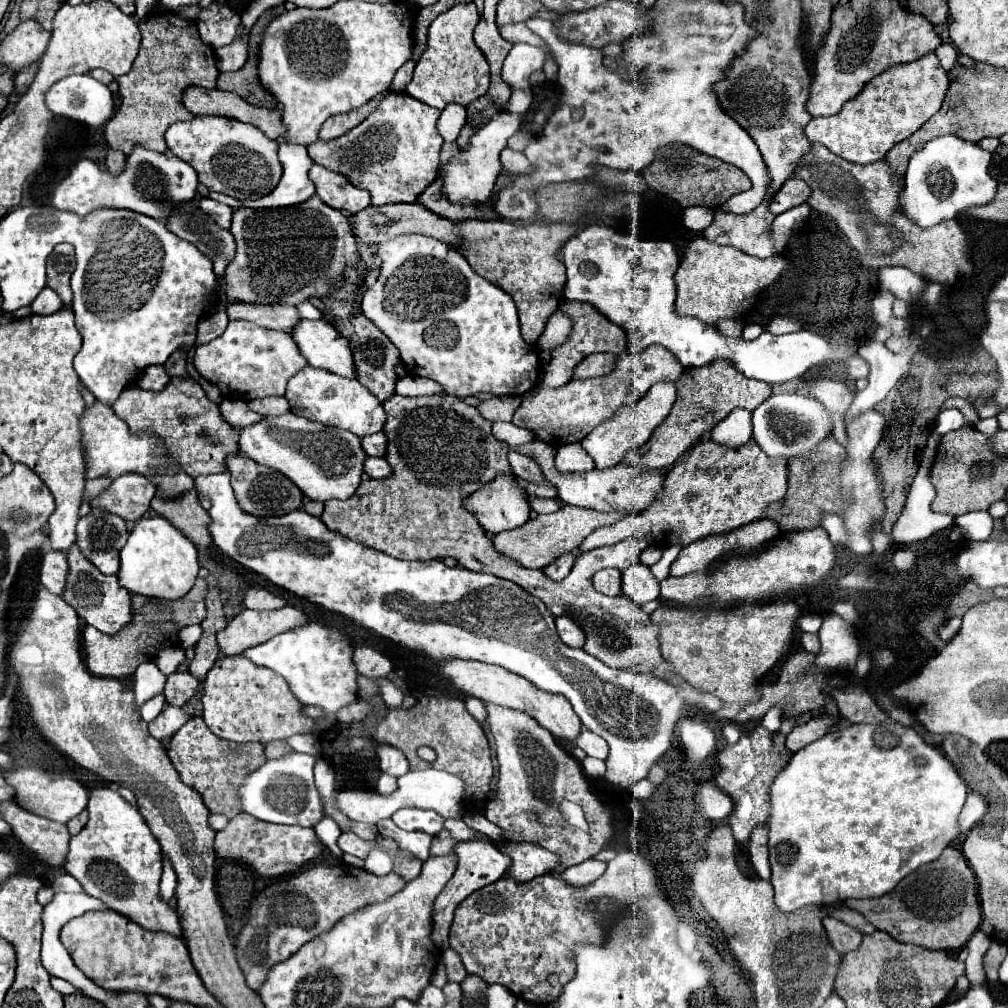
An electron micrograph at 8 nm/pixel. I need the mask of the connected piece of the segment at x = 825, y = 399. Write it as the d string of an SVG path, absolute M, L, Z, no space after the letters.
M817 380L811 386L811 396L817 398L819 402L823 402L823 406L827 408L827 412L831 412L831 418L835 420L835 430L833 436L839 444L847 444L847 436L845 436L845 426L843 426L843 416L847 412L847 408L851 406L851 400L855 398L851 390L847 390L847 386L843 382L835 382L835 380Z

